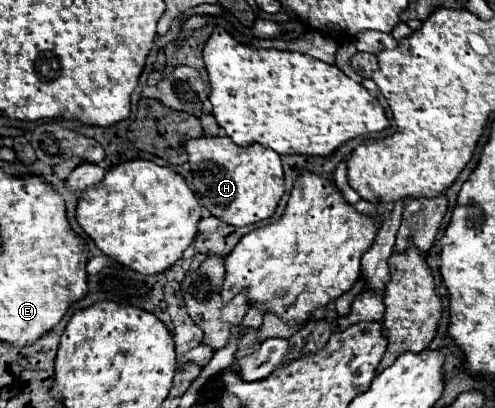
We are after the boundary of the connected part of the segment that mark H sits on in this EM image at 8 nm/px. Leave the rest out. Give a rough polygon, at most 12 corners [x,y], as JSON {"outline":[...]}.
{"outline":[[231,137],[185,143],[193,191],[221,221],[267,219],[281,155]]}

